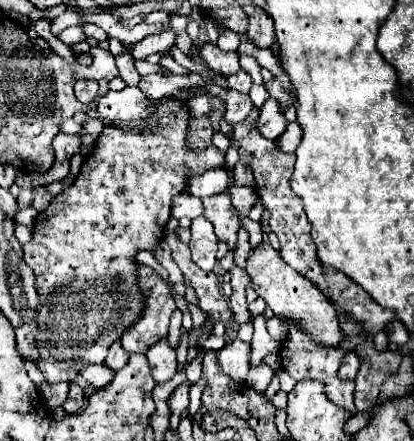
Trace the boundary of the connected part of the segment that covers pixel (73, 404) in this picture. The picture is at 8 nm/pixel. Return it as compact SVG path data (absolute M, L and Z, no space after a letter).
M70 384L68 400L64 402L64 412L66 414L76 414L78 410L84 410L88 406L86 394L78 384Z

